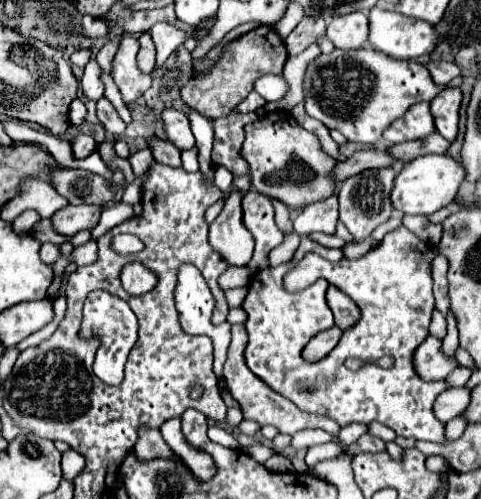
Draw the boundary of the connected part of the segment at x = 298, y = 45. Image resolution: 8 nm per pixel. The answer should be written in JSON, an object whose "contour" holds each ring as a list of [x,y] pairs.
{"contour":[[[305,16],[299,26],[295,28],[285,40],[285,47],[289,56],[301,54],[311,44],[317,42],[317,38],[325,34],[325,22],[319,16]]]}

